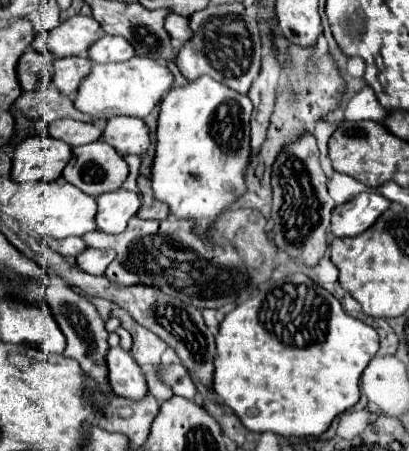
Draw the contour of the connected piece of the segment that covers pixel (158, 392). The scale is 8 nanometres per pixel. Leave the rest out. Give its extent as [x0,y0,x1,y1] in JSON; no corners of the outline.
[147,369,173,403]

